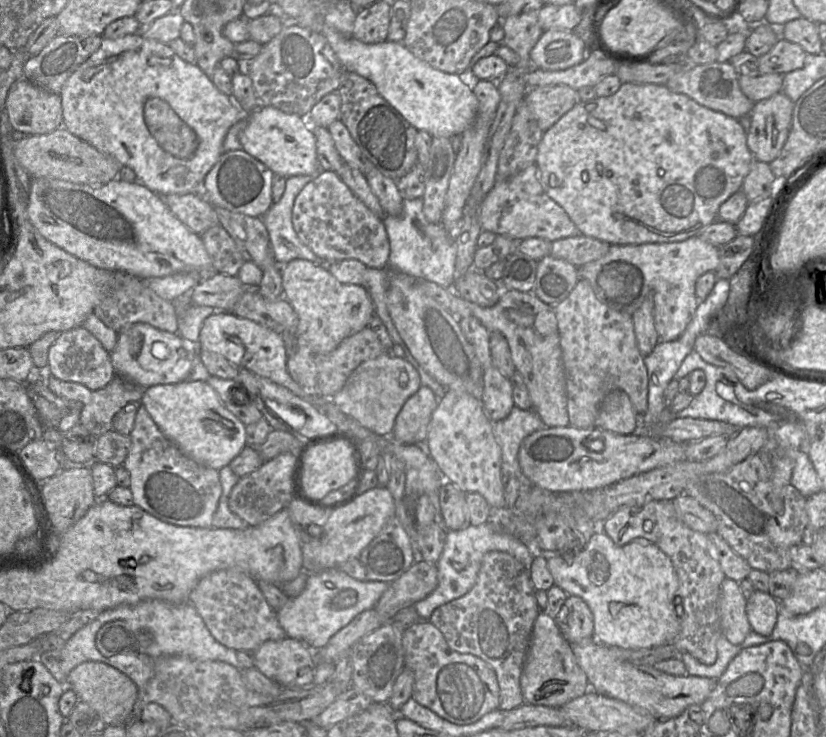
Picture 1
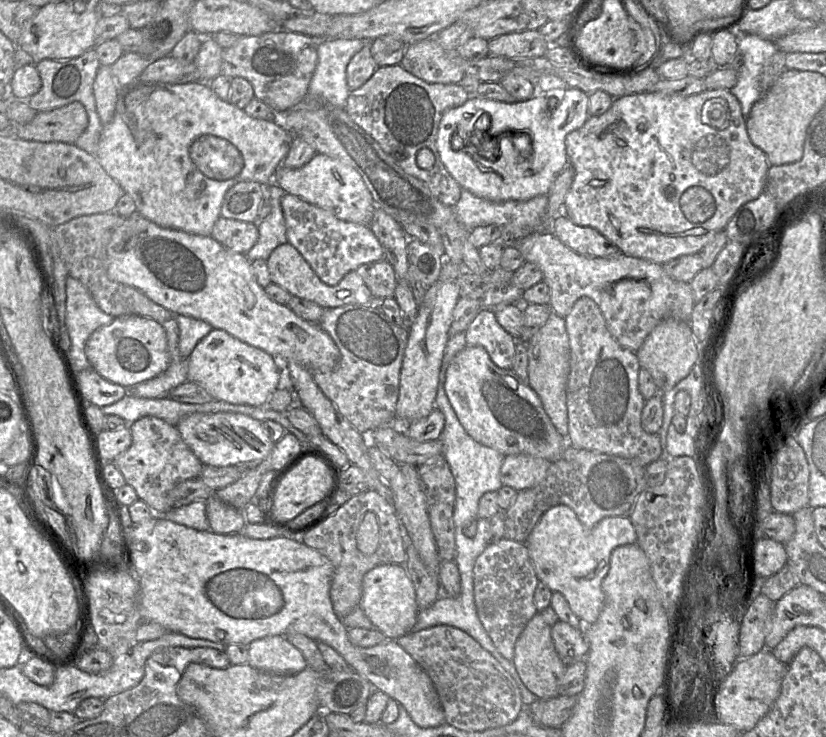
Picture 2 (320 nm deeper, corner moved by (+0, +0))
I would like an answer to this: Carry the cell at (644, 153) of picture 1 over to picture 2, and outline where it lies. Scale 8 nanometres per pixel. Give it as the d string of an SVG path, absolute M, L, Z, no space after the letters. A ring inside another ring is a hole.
M706 89L692 94L680 95L661 92L643 92L615 98L610 108L599 116L589 115L580 128L565 138L569 163L575 175L565 196L563 212L578 226L591 227L615 244L628 256L641 258L660 265L681 257L699 253L720 231L725 230L729 220L738 209L756 199L766 189L766 176L770 167L765 153L750 140L746 129L746 117L735 95L727 89Z

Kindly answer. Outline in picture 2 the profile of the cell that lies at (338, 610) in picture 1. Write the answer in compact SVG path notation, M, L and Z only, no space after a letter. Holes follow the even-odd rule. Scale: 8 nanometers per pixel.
M382 564L368 571L363 578L362 597L359 607L374 628L388 640L396 640L412 631L419 608L414 585L404 565Z

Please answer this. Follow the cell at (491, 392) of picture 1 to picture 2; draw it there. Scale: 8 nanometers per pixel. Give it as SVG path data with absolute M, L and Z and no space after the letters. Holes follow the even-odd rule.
M483 308L466 331L470 346L481 346L499 368L513 370L517 340L497 321L494 309Z

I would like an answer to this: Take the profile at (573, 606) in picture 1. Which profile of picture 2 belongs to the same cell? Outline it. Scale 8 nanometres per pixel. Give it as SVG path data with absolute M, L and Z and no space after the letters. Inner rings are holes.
M559 620L551 628L551 637L559 658L566 666L585 660L589 644L581 628Z

